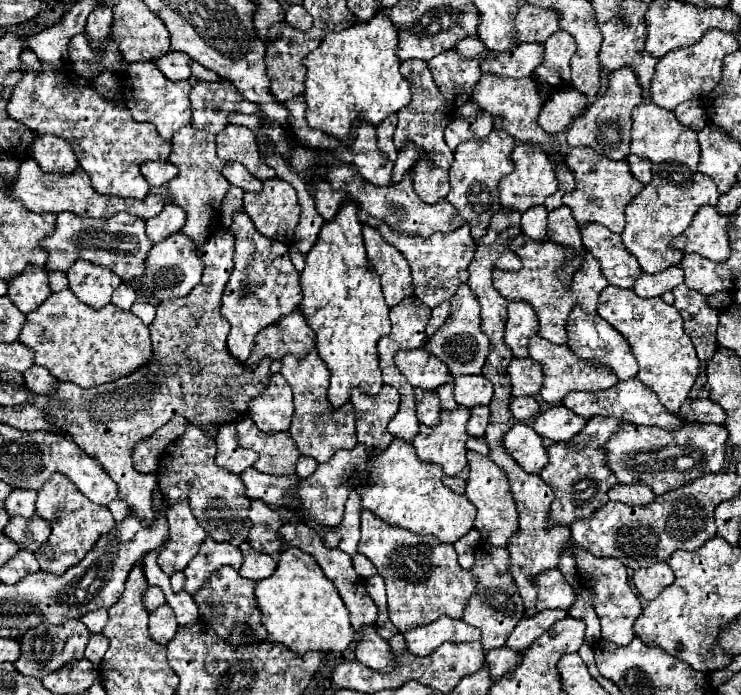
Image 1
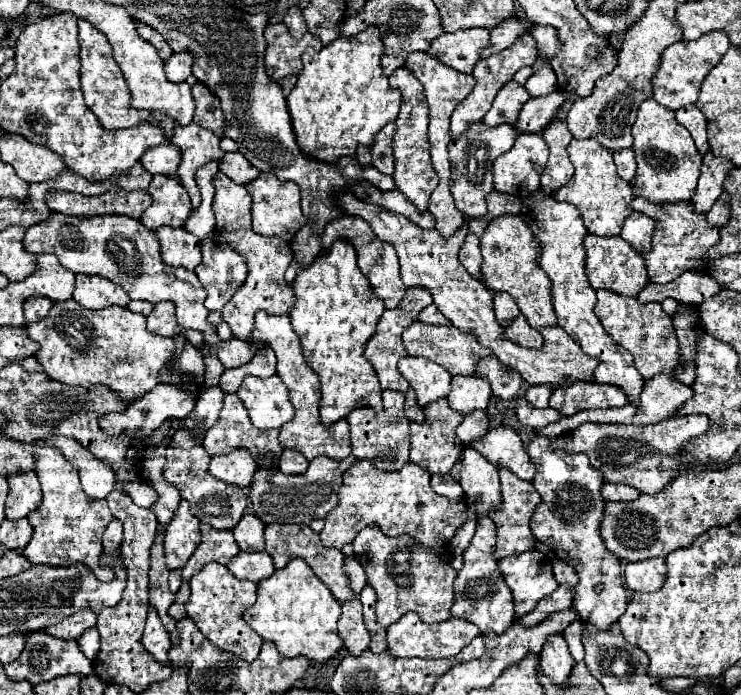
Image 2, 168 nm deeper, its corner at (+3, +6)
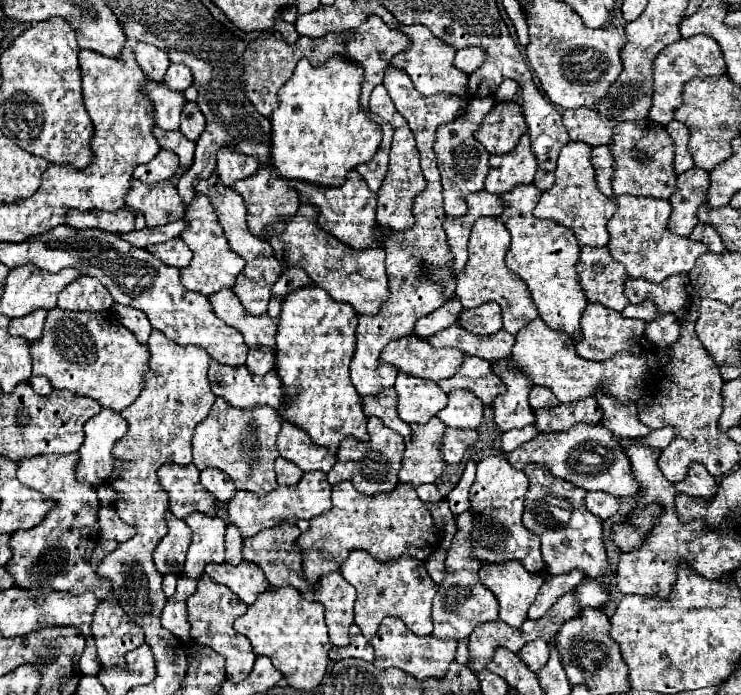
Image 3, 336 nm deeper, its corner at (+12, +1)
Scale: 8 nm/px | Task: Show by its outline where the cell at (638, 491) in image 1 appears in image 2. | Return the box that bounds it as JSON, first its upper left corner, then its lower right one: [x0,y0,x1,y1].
[601,482,639,502]

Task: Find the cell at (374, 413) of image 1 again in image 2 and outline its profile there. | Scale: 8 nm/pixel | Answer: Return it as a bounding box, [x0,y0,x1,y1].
[347,390,409,470]

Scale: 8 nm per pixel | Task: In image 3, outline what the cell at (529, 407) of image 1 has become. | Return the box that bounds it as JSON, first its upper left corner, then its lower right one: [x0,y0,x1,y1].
[530,387,560,409]

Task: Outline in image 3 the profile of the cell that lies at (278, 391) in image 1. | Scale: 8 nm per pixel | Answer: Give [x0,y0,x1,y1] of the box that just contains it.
[210,361,282,409]

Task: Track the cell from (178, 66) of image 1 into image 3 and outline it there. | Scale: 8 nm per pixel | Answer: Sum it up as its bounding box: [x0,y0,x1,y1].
[164,65,192,91]

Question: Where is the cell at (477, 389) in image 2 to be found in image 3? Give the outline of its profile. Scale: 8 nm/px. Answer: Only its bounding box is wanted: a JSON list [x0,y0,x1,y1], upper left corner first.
[438,391,484,429]

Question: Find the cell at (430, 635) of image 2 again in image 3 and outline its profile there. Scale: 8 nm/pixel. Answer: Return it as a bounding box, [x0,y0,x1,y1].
[370,617,458,679]

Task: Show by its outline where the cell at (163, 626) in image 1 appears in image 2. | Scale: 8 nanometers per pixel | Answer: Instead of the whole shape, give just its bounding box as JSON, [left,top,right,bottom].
[143,610,171,666]

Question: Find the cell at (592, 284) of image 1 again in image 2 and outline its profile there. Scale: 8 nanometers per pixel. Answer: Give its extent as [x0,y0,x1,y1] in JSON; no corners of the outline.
[481,216,557,330]

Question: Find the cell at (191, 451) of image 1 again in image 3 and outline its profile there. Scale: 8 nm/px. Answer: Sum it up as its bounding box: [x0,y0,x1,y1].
[158,463,218,519]

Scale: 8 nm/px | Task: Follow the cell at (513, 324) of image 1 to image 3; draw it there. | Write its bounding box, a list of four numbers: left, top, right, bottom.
[458,301,502,335]

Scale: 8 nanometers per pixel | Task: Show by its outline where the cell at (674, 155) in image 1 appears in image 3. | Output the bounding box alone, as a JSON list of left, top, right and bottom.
[610,119,678,199]

